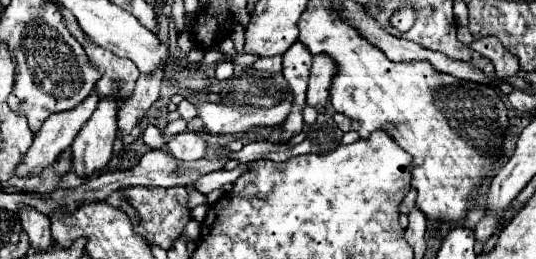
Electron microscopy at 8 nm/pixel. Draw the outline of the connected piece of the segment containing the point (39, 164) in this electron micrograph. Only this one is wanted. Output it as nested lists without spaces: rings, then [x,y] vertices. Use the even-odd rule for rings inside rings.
[[[89,95],[75,109],[51,115],[43,123],[33,145],[23,157],[23,163],[19,165],[19,175],[39,175],[43,167],[55,163],[59,153],[71,145],[71,139],[75,139],[75,131],[79,131],[79,127],[83,127],[83,123],[87,123],[87,119],[93,115],[97,103],[99,97]]]

